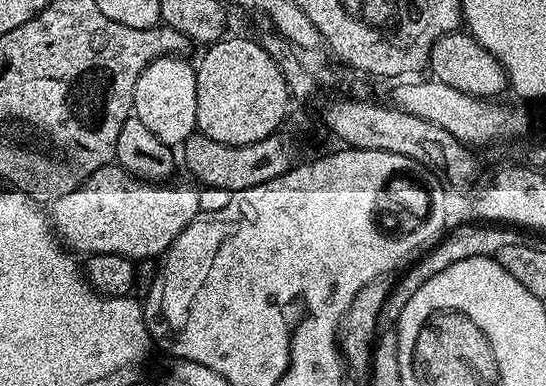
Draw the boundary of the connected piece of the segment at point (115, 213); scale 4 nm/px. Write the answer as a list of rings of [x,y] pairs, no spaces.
[[[116,165],[104,167],[71,193],[53,200],[53,229],[62,244],[74,252],[85,251],[89,255],[119,253],[134,261],[157,259],[164,256],[175,237],[179,237],[201,211],[196,186],[169,185],[165,181],[142,181]]]

